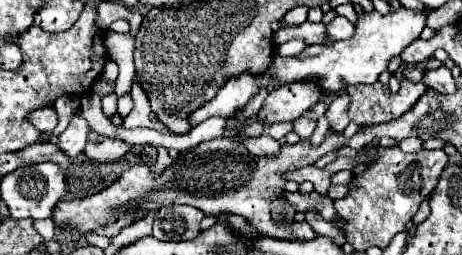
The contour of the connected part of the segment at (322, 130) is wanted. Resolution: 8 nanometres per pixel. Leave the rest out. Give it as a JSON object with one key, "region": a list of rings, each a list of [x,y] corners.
{"region":[[[321,117],[321,125],[317,125],[317,129],[313,131],[313,135],[307,139],[311,145],[317,145],[317,143],[323,143],[323,139],[329,135],[329,131],[331,131],[331,127],[329,127],[329,123],[325,121],[325,117]]]}

